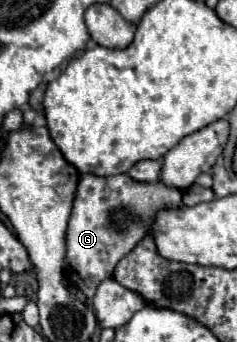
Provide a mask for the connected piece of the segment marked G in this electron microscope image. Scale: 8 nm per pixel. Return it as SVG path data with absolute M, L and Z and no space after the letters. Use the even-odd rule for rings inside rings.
M83 174L83 178L77 184L75 200L73 200L73 212L67 226L67 254L65 264L69 268L69 278L73 284L91 300L95 296L95 290L101 280L113 276L115 264L133 250L133 246L145 236L149 222L153 220L155 212L159 208L175 208L181 206L183 192L179 188L171 188L163 182L155 184L137 184L137 180L129 180L127 174L117 176L95 176L95 174ZM115 208L125 208L139 216L141 220L127 230L113 230L109 224L109 214Z

